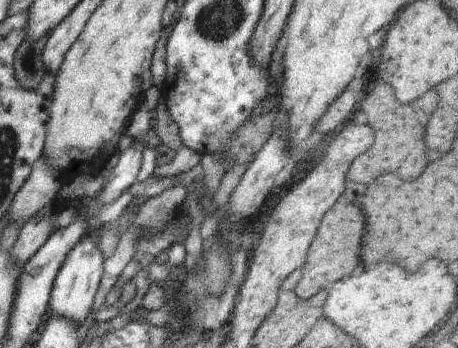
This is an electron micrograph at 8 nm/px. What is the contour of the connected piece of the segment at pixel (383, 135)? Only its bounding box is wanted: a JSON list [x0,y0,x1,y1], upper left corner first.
[346,81,439,183]

